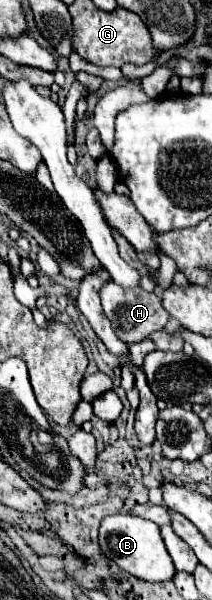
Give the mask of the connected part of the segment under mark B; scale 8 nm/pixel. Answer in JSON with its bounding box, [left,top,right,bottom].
[98,514,176,582]

